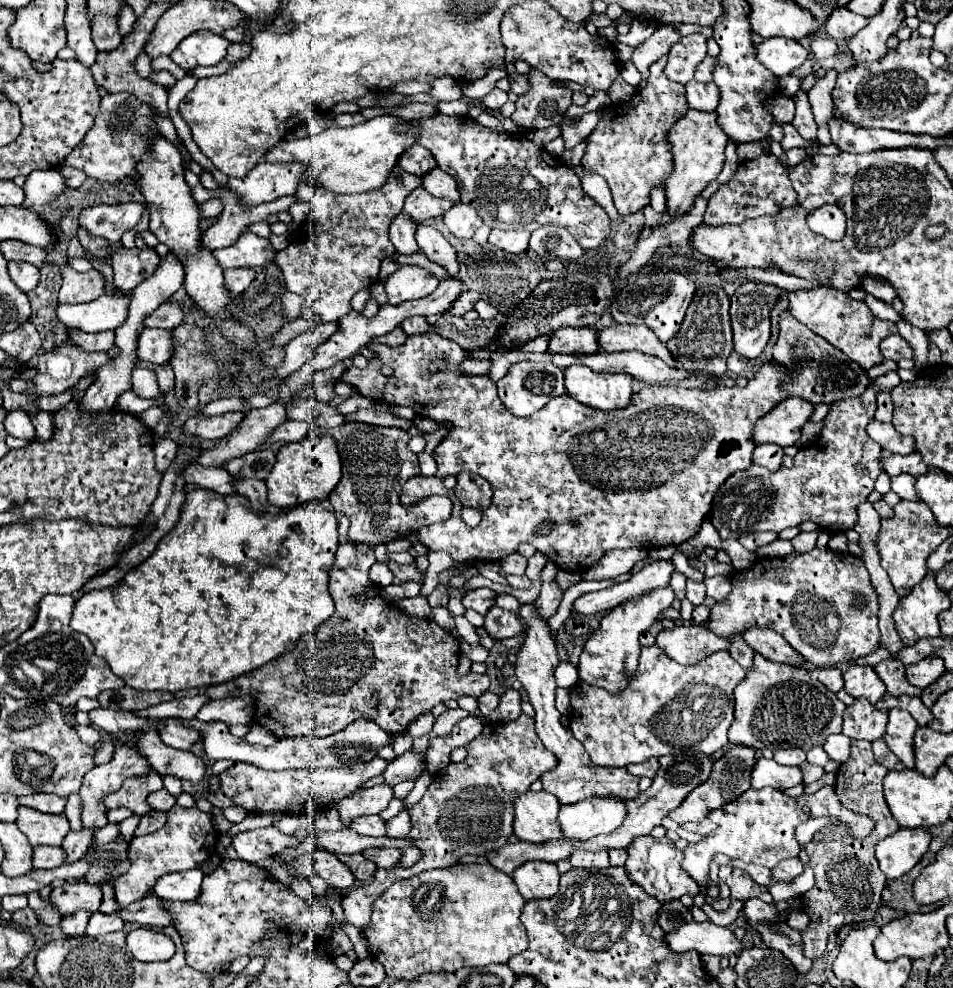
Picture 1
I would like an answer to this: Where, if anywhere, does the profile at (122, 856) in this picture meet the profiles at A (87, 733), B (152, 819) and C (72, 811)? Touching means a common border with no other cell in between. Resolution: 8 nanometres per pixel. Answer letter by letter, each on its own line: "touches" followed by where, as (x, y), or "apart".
A: apart
B: touches (137, 825)
C: apart

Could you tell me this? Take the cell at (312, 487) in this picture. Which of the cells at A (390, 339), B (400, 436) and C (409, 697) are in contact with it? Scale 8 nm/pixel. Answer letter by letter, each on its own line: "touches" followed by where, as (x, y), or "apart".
A: apart
B: touches (340, 462)
C: touches (301, 636)

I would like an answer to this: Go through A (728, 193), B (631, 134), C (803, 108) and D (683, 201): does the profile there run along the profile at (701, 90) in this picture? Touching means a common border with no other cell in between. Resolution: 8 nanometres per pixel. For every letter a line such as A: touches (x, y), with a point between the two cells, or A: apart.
A: apart
B: touches (686, 97)
C: apart
D: touches (701, 110)

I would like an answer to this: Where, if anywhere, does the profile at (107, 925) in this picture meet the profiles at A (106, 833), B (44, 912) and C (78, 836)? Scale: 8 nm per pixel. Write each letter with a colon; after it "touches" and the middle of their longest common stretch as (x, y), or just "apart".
A: apart
B: apart
C: apart

